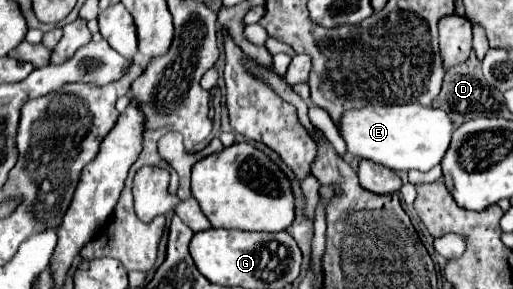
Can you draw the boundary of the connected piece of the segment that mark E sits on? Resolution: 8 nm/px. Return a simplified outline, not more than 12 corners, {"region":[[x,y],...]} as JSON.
{"region":[[421,104],[345,112],[357,158],[391,170],[441,164],[453,122]]}

